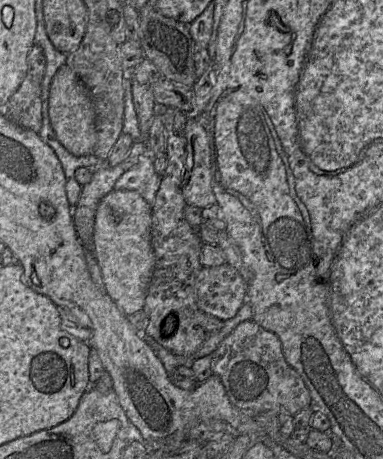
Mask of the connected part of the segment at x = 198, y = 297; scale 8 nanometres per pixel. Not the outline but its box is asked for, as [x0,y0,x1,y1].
[195,263,247,321]

